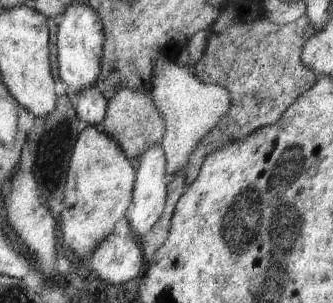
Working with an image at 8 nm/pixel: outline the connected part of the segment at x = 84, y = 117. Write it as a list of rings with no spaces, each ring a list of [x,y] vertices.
[[[95,86],[84,88],[74,98],[77,117],[88,126],[100,127],[106,116],[107,100]]]

